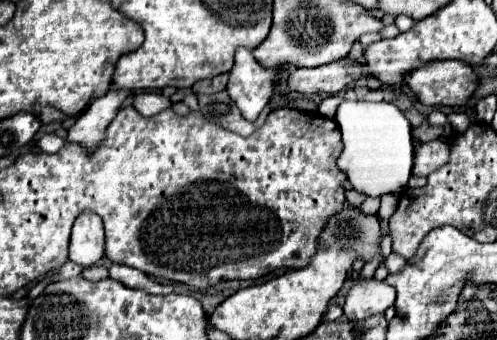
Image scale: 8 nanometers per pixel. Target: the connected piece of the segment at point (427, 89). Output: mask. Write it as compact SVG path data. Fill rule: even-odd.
M460 60L432 62L424 70L414 70L404 80L422 104L464 106L476 92L478 76L470 64Z

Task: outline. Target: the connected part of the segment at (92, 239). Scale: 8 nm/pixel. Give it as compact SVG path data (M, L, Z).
M82 212L72 228L70 260L88 268L104 258L104 226L96 212Z

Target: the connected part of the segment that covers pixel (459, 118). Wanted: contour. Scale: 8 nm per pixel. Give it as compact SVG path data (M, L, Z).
M452 112L452 114L448 114L448 122L454 132L464 132L464 130L468 130L468 126L472 126L474 120L464 112Z

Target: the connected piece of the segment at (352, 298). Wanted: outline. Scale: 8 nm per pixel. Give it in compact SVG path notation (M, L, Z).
M356 278L350 290L346 292L344 314L360 322L372 314L386 312L386 308L394 304L394 298L396 298L396 290L386 280Z

